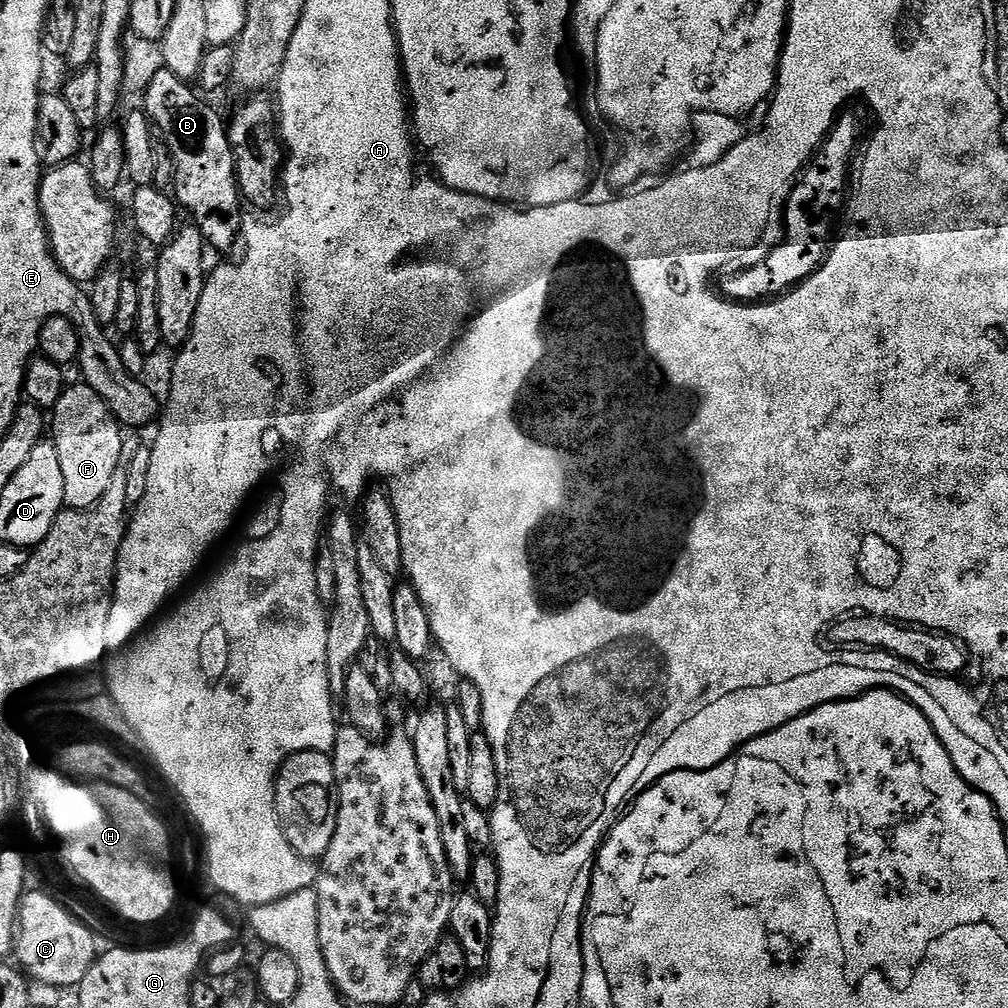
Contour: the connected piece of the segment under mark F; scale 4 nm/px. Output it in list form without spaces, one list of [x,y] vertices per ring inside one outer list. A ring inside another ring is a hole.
[[[90,383],[65,387],[50,408],[50,443],[58,450],[62,465],[64,503],[68,508],[92,508],[110,490],[126,436],[116,415]]]

